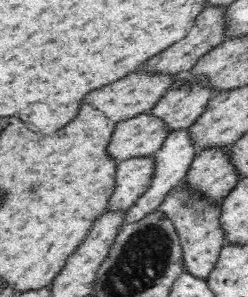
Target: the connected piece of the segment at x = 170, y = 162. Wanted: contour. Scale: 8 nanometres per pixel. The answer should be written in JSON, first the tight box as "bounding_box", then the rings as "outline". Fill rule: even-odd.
{"bounding_box":[123,129,198,223],"outline":[[[178,129],[170,132],[165,142],[160,146],[160,149],[154,153],[154,175],[148,189],[136,200],[136,203],[131,208],[127,209],[123,223],[134,223],[158,210],[158,205],[162,203],[167,193],[185,179],[186,172],[189,170],[190,164],[193,162],[198,151],[197,145],[193,143],[189,136],[189,129]]]}

